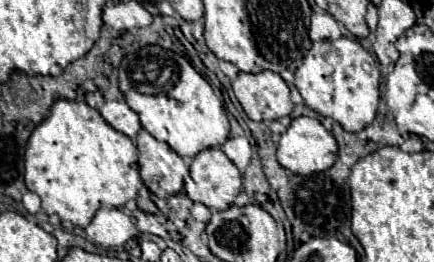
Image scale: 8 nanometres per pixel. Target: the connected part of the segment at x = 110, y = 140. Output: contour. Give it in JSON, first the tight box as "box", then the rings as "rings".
{"box":[25,100,143,228],"rings":[[[57,100],[49,108],[47,118],[29,136],[25,150],[25,186],[41,198],[45,214],[55,214],[59,220],[69,220],[85,228],[99,208],[121,208],[127,200],[137,198],[143,186],[137,166],[137,148],[125,134],[109,128],[95,108],[77,100]]]}

